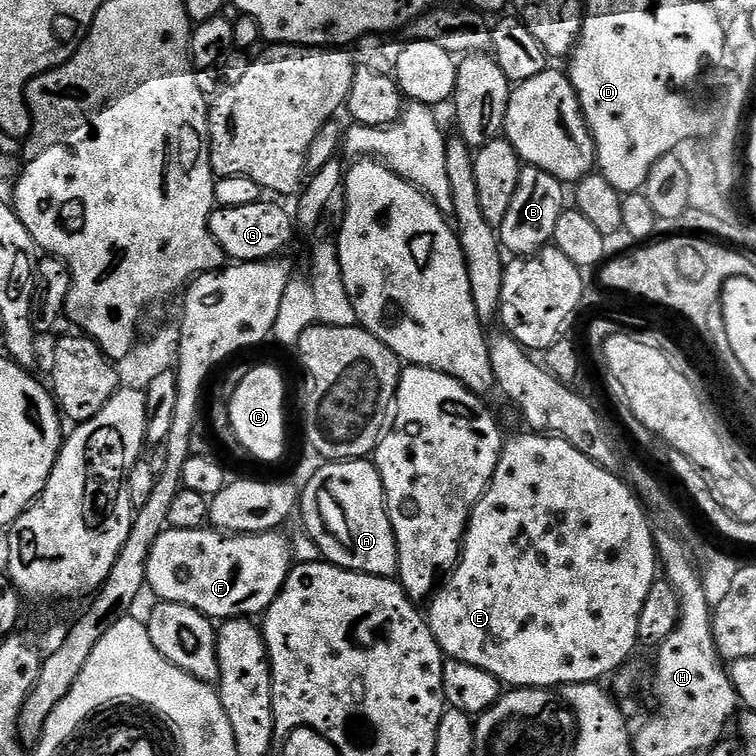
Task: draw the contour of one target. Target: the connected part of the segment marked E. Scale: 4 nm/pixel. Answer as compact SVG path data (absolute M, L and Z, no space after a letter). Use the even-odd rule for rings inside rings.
M528 434L532 436L511 436L504 441L498 466L488 483L482 498L472 508L468 526L464 529L464 542L460 559L446 579L437 587L426 608L426 619L441 652L449 660L461 660L470 666L478 666L500 680L501 685L512 688L542 688L556 690L565 684L591 684L603 681L603 676L613 673L629 663L632 651L640 640L638 622L642 606L646 606L646 594L650 594L658 579L658 557L654 528L648 525L648 516L641 497L631 487L619 480L616 472L607 472L598 462L590 462L560 436Z

